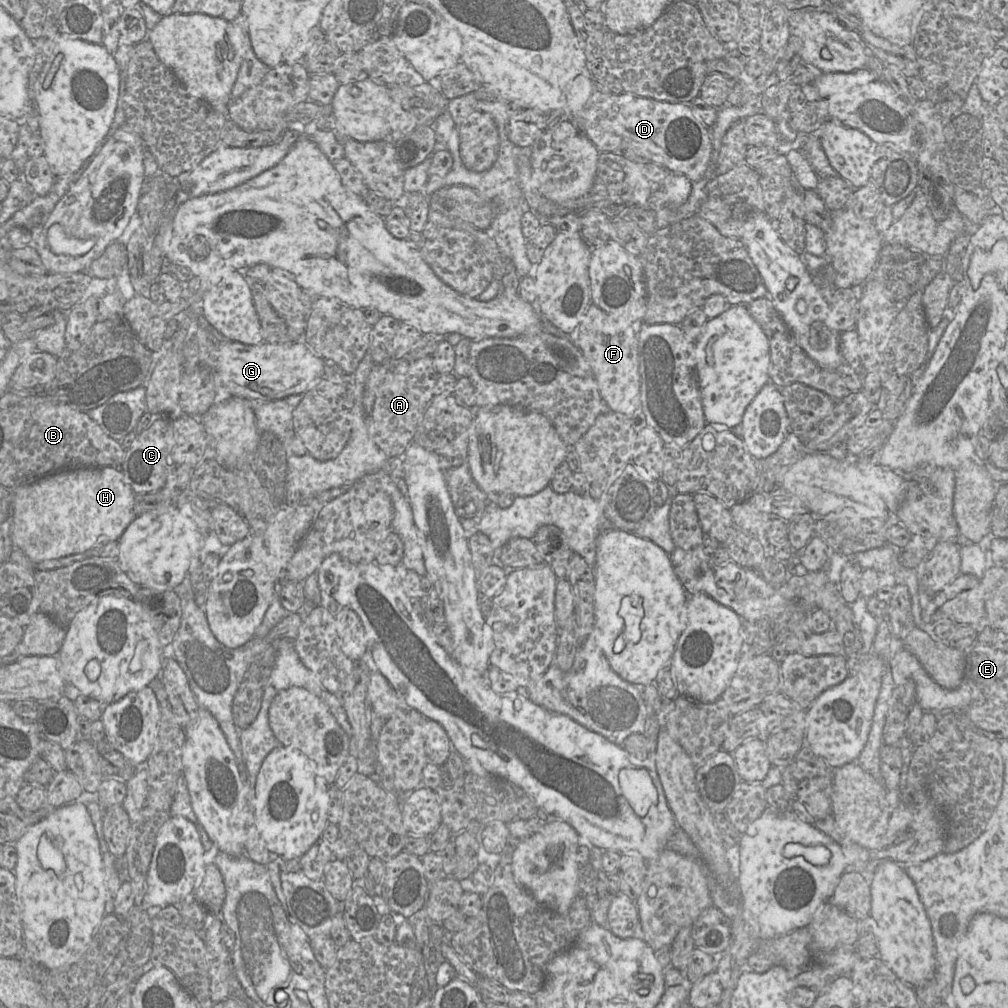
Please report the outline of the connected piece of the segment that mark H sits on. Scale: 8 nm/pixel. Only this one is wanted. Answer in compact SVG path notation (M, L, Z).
M79 467L60 470L37 481L12 490L10 537L14 548L24 552L34 565L44 560L84 553L96 546L118 541L135 519L135 493L127 484L120 468Z

